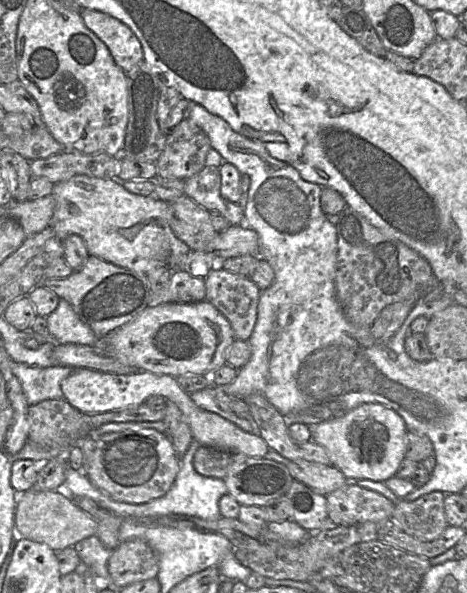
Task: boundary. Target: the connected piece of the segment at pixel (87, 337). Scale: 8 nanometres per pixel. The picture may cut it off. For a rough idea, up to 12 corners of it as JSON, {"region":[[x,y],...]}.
{"region":[[65,299],[47,316],[58,344],[93,345],[93,331]]}

